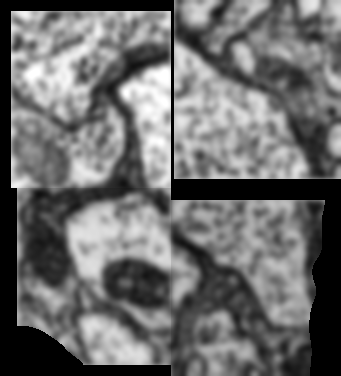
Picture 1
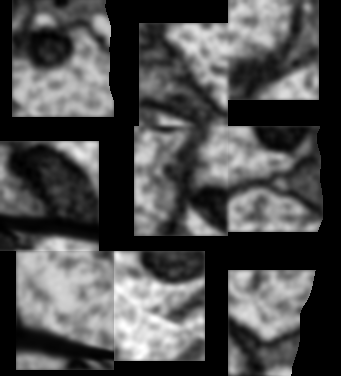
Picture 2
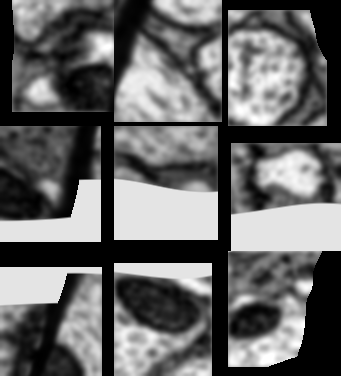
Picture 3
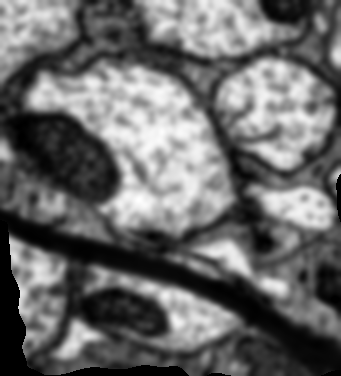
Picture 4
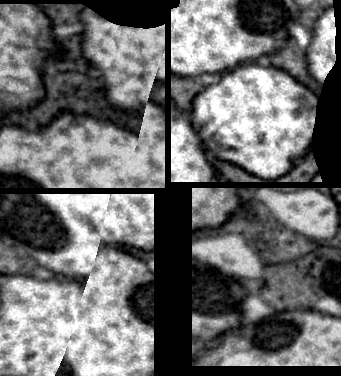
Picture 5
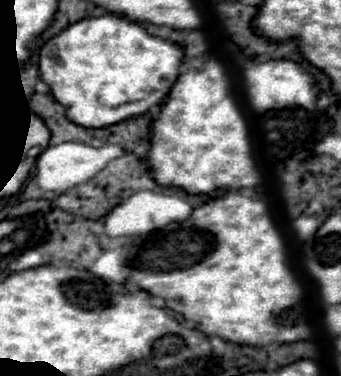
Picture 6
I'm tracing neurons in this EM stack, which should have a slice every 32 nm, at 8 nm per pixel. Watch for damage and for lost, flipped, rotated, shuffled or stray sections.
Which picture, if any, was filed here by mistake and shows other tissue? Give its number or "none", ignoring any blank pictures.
1

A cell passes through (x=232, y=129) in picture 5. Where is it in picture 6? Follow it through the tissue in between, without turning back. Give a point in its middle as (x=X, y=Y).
(x=102, y=69)

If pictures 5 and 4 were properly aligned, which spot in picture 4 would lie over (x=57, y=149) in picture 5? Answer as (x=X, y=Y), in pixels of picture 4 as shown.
(x=91, y=87)

